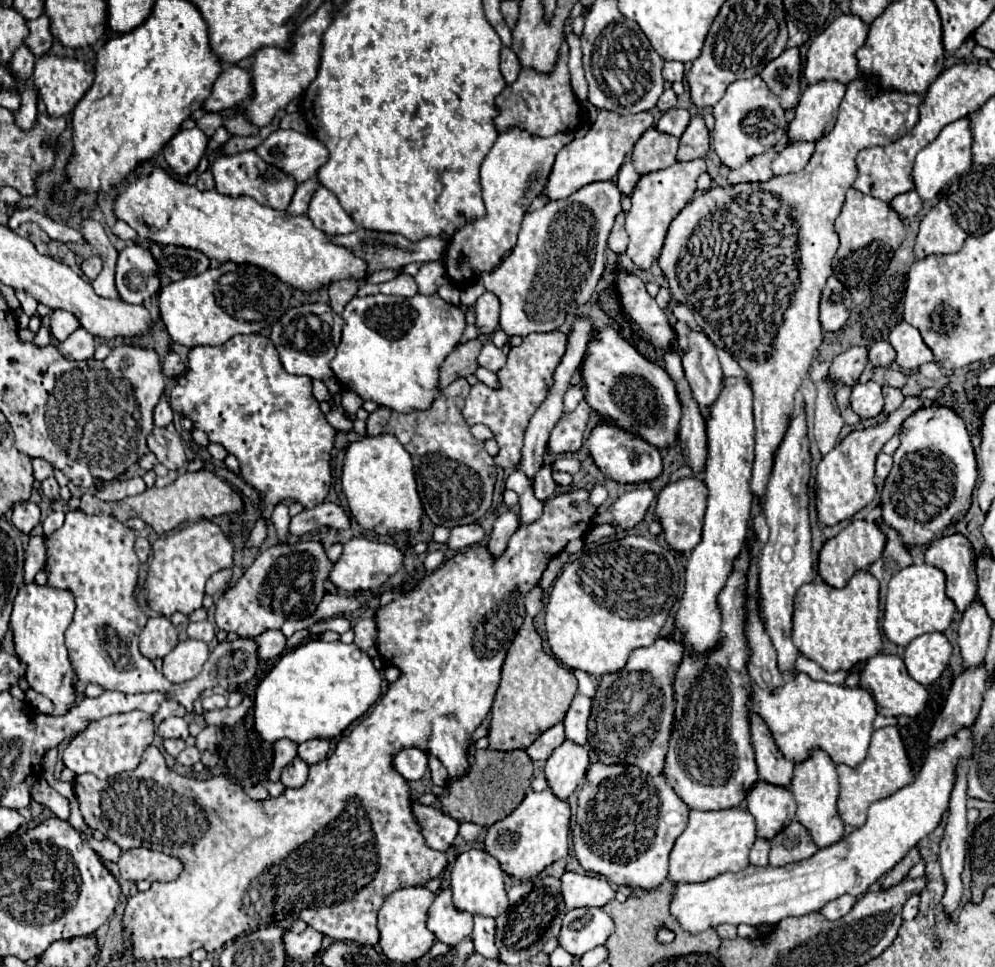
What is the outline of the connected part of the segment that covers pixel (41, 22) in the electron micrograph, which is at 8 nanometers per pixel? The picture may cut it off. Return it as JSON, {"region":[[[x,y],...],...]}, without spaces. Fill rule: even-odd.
{"region":[[[43,14],[35,20],[29,20],[27,26],[29,26],[29,36],[25,40],[25,46],[29,46],[31,52],[39,58],[39,54],[49,52],[53,40],[55,40],[51,34],[51,20],[49,20],[49,16]]]}

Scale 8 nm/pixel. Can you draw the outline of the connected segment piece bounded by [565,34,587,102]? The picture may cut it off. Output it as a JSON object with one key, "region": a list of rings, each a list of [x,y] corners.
{"region":[[[567,34],[567,44],[569,44],[569,72],[571,72],[571,86],[575,96],[583,102],[587,98],[587,80],[585,72],[581,66],[581,46],[579,46],[579,36]]]}

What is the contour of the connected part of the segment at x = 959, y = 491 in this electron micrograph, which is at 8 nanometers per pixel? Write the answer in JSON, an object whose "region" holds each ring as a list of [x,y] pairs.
{"region":[[[931,404],[911,414],[899,430],[899,438],[901,446],[893,454],[893,468],[881,492],[883,520],[899,532],[907,546],[923,546],[939,538],[947,526],[955,524],[971,508],[971,494],[977,484],[977,462],[963,420],[945,406]]]}

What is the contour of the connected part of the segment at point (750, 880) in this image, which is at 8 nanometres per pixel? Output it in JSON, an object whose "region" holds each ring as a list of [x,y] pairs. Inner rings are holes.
{"region":[[[963,728],[945,742],[931,746],[913,784],[897,790],[889,798],[873,802],[867,822],[859,830],[827,850],[817,850],[817,854],[807,860],[781,868],[747,866],[741,872],[725,872],[707,882],[675,884],[669,904],[671,916],[679,922],[683,932],[701,934],[707,928],[717,928],[719,924],[777,924],[787,916],[807,916],[811,912],[819,912],[827,902],[837,900],[843,894],[863,896],[871,884],[875,884],[919,840],[937,828],[953,790],[955,764],[961,756],[969,758],[971,752],[971,728]]]}

